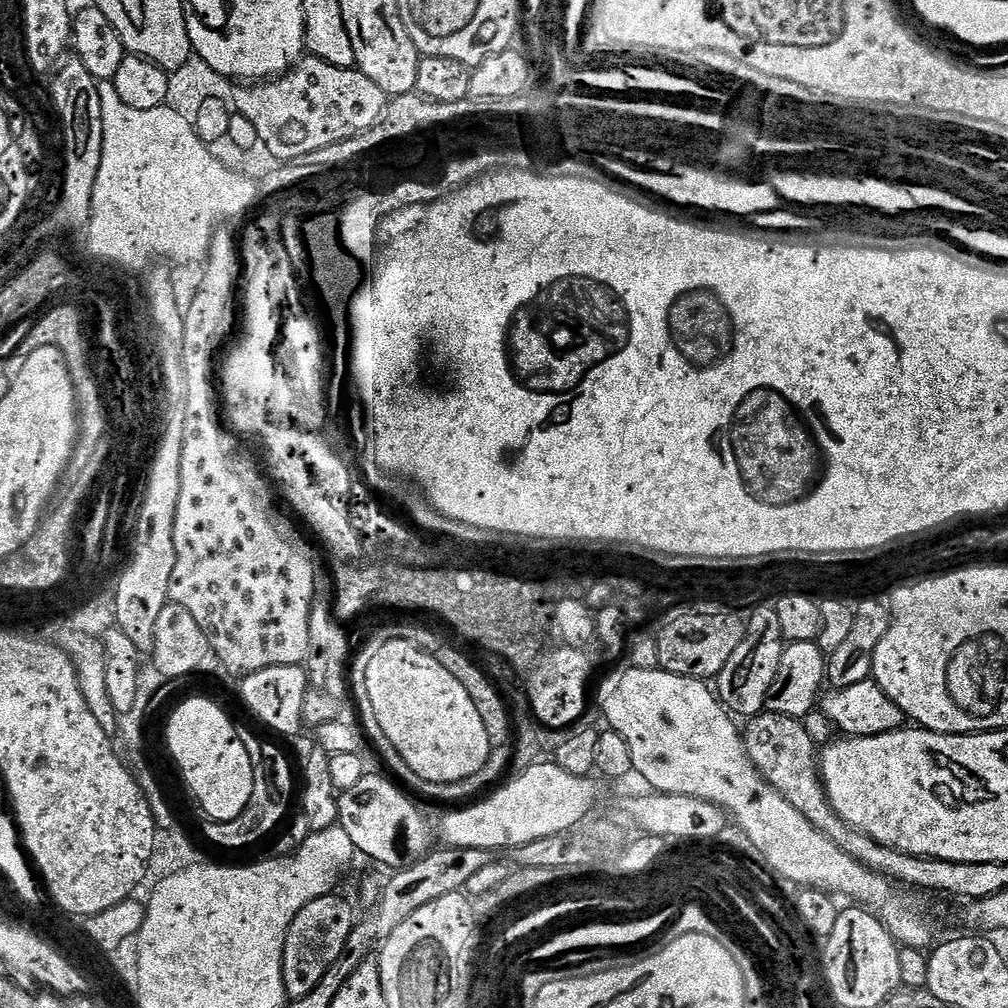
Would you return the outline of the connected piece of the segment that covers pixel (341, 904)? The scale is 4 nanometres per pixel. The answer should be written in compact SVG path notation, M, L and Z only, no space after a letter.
M335 893L314 899L298 912L287 931L286 946L283 947L283 984L291 1001L305 997L318 986L346 948L346 939L352 933L355 921L356 913L351 904Z

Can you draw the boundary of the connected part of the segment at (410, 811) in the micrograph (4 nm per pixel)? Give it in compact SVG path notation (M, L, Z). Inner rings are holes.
M372 772L367 773L348 795L339 795L339 821L350 842L354 843L357 853L392 869L403 865L399 844L412 852L413 859L420 859L433 849L434 828L425 816L414 806L412 799L389 777Z

